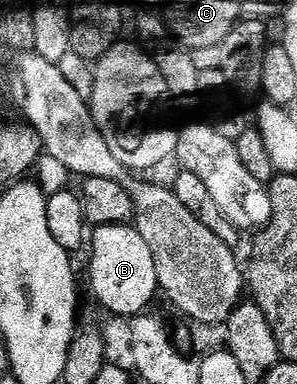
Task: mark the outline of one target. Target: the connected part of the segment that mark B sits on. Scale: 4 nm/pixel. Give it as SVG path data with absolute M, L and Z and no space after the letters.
M113 224L103 228L94 228L88 240L90 252L90 288L94 296L114 316L133 318L143 315L146 308L159 295L156 278L156 262L148 242L130 224Z

